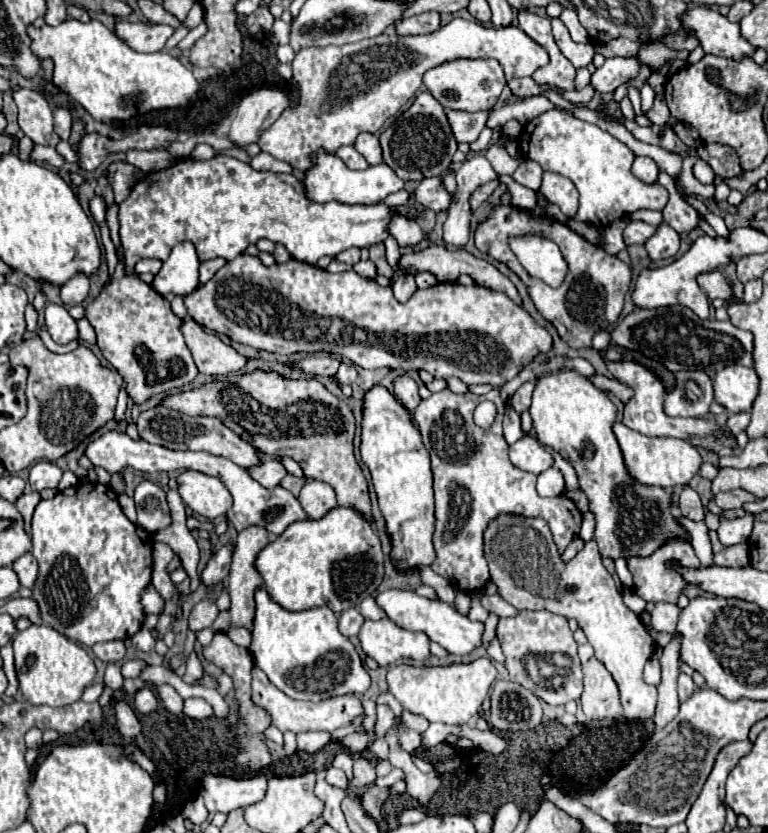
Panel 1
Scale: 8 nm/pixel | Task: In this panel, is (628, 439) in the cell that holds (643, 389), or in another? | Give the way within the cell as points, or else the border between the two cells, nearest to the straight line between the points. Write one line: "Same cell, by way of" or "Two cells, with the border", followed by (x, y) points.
Two cells, with the border (622, 422), (624, 426), (627, 426), (632, 430), (636, 430), (636, 432), (641, 432), (646, 436), (686, 439)

